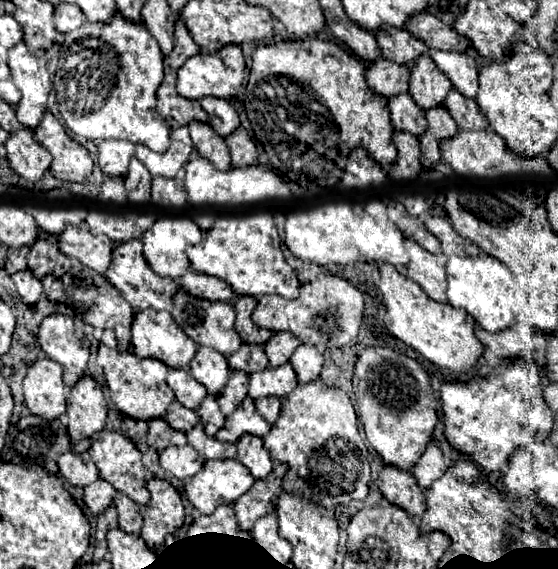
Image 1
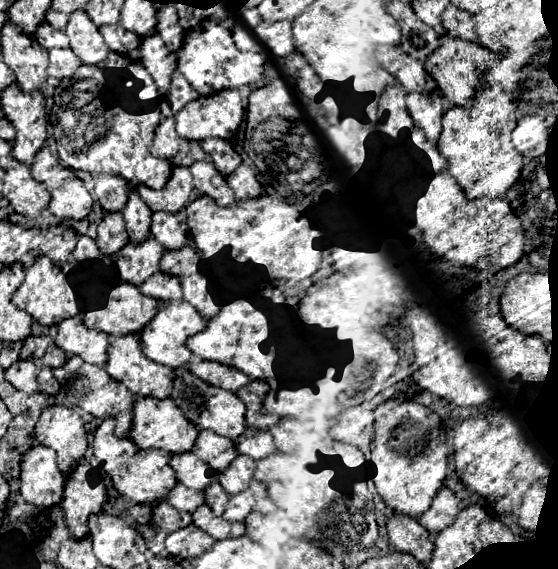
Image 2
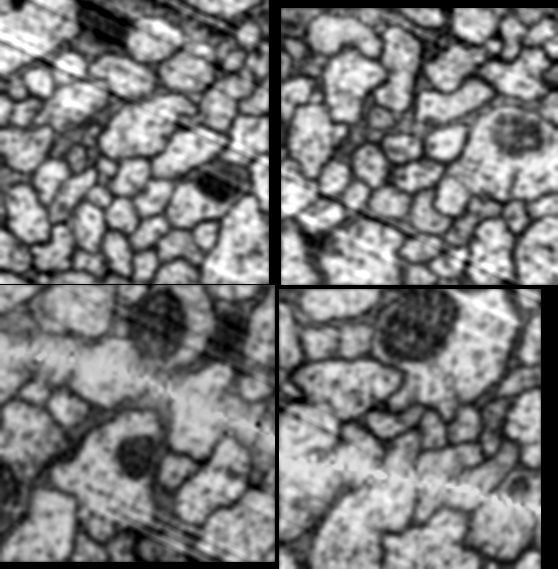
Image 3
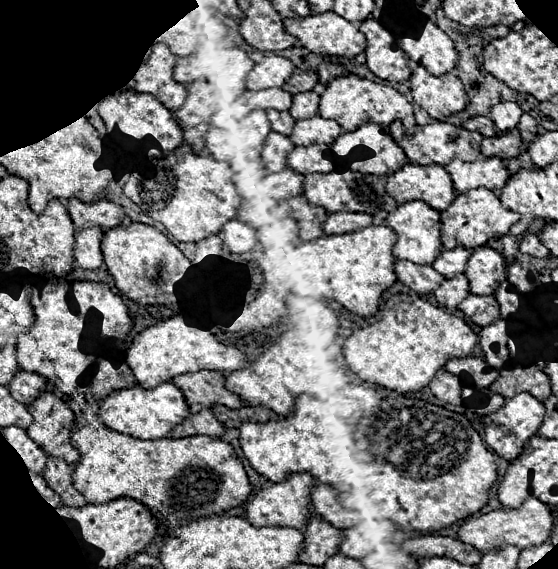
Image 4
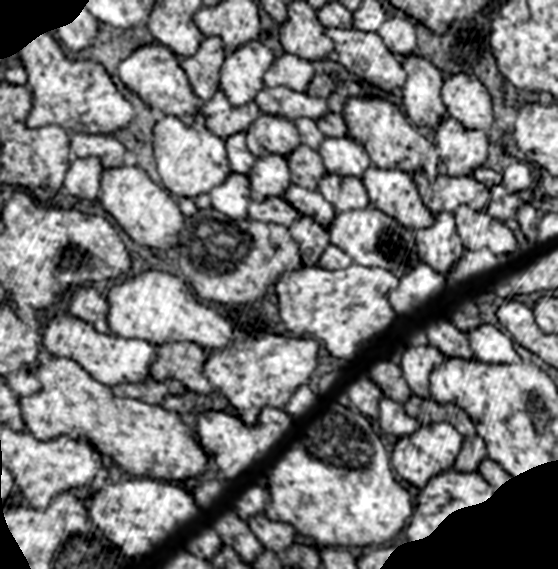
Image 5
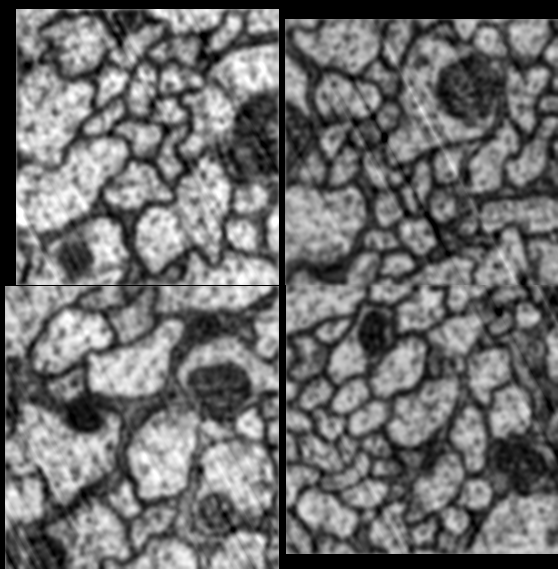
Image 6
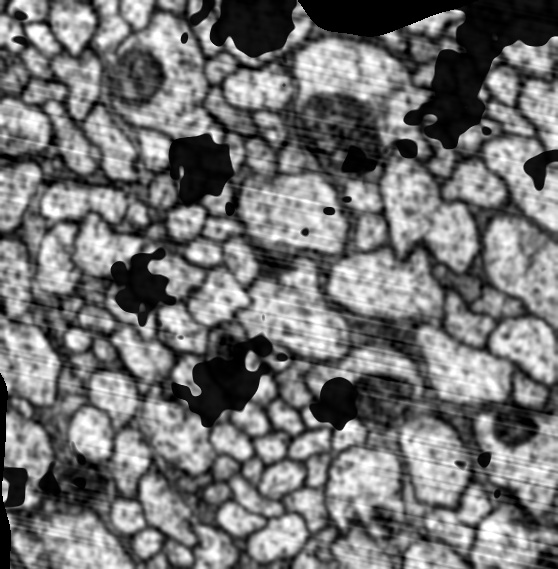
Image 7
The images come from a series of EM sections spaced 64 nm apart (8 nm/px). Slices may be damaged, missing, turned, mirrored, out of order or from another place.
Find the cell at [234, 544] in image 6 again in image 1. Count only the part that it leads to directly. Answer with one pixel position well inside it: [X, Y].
[314, 534]

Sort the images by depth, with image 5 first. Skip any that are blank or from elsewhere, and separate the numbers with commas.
5, 3, 7, 6, 4, 2, 1

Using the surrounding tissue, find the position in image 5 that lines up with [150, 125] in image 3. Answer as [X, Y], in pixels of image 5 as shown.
[393, 140]

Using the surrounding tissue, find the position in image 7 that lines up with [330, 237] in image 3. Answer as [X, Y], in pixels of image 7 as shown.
[261, 244]

